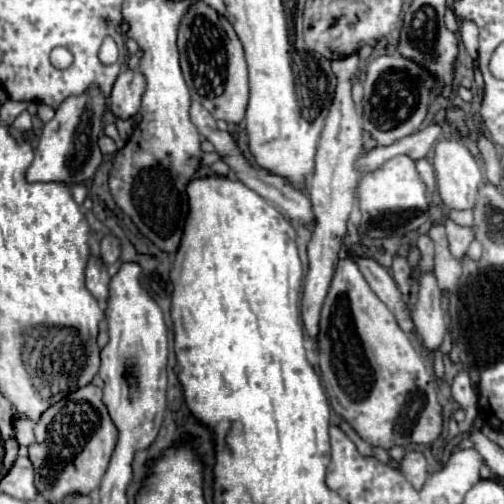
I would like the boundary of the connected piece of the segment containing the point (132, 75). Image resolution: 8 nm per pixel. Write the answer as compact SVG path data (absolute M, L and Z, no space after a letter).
M125 67L111 91L111 99L109 99L109 109L117 115L117 117L133 117L139 107L141 107L141 99L145 93L145 75L139 69L129 69Z

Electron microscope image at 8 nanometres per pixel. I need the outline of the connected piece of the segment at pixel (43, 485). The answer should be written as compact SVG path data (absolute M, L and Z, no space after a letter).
M87 385L67 395L63 403L49 407L35 425L35 437L29 459L35 467L37 491L47 501L59 503L71 493L87 495L99 487L117 443L117 429L101 401L101 389Z

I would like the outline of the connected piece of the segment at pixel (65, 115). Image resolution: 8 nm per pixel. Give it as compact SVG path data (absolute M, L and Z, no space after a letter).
M91 87L87 95L81 95L79 99L65 99L59 109L55 111L55 117L45 123L43 133L35 145L35 159L31 167L27 169L27 181L29 183L67 183L67 185L79 185L85 181L91 181L97 167L103 161L103 151L99 149L99 133L103 131L103 113L105 113L103 95L99 95L97 87Z

